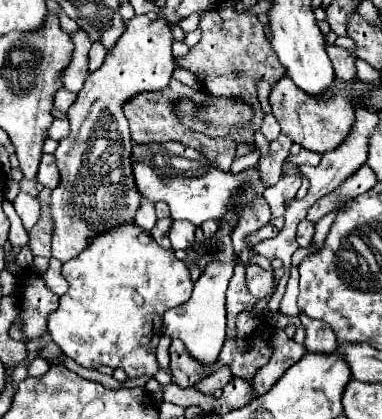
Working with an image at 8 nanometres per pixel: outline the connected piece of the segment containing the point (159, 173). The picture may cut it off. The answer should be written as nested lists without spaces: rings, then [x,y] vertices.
[[[148,143],[132,145],[132,175],[140,189],[140,195],[152,203],[162,201],[170,207],[174,219],[184,219],[194,225],[202,225],[208,219],[220,219],[230,207],[244,209],[256,195],[264,193],[258,169],[244,169],[238,175],[224,173],[200,155],[196,149],[182,143]]]

